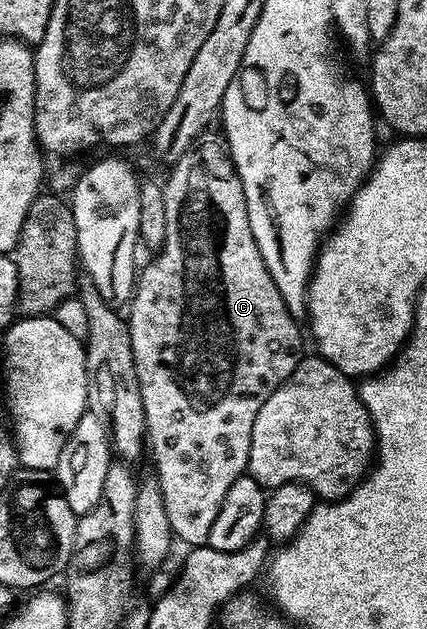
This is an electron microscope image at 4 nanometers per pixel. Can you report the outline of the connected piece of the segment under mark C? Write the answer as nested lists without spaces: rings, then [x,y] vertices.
[[[222,139],[198,141],[170,169],[171,177],[165,180],[165,242],[159,249],[152,264],[142,265],[137,276],[137,283],[130,301],[131,313],[126,313],[127,329],[133,346],[133,362],[137,370],[137,382],[143,399],[145,422],[147,423],[147,440],[149,454],[155,458],[155,470],[161,486],[161,494],[165,502],[165,514],[169,518],[169,526],[176,537],[179,536],[187,546],[203,546],[207,544],[209,530],[213,530],[213,522],[221,510],[221,502],[225,502],[225,494],[229,494],[229,486],[237,482],[237,478],[247,472],[249,462],[249,446],[253,434],[253,422],[257,422],[257,410],[265,406],[265,398],[273,394],[273,390],[281,387],[293,374],[298,366],[303,348],[303,336],[299,333],[300,321],[291,315],[285,306],[265,262],[261,258],[261,250],[257,250],[257,242],[253,238],[253,230],[249,226],[249,210],[245,206],[245,190],[241,186],[241,178],[237,174],[235,164],[231,160],[226,143]]]

